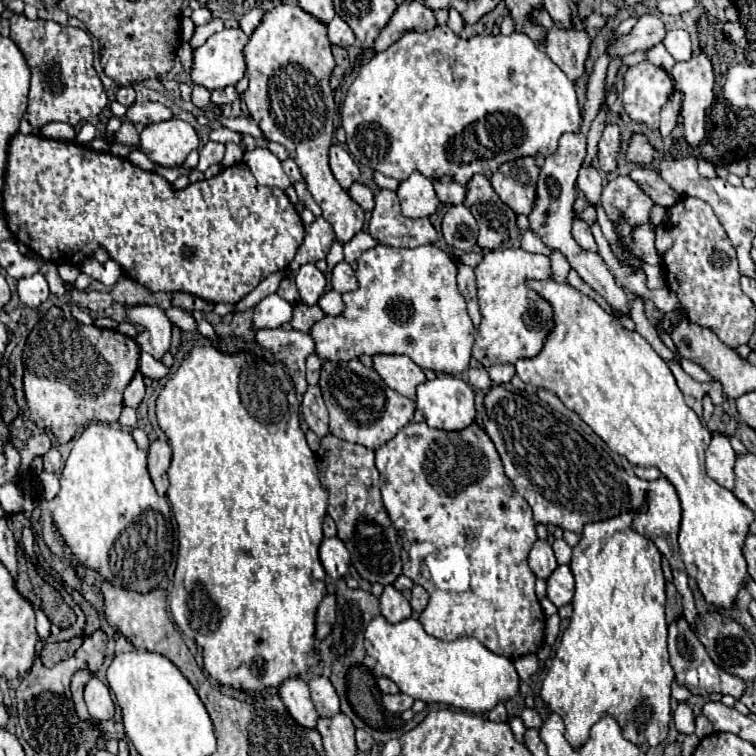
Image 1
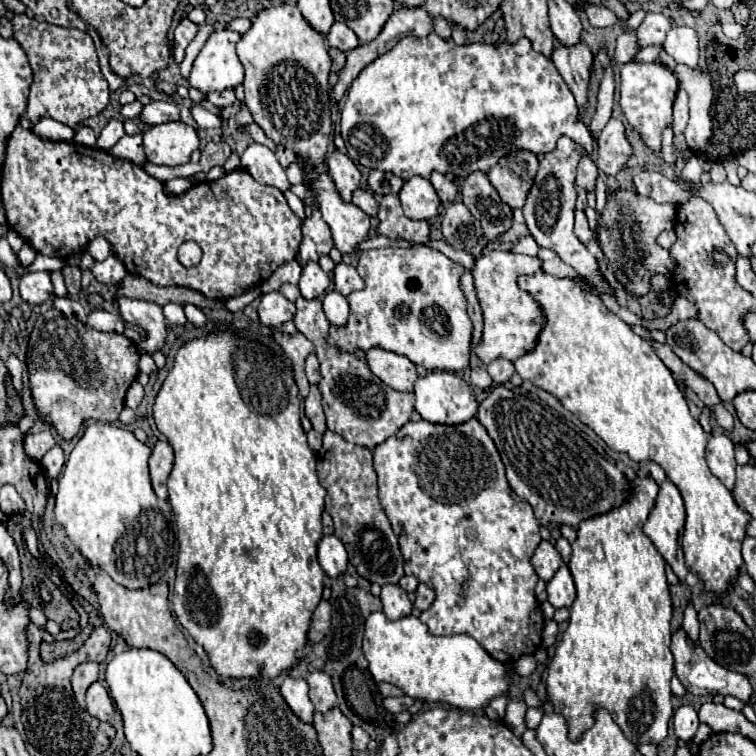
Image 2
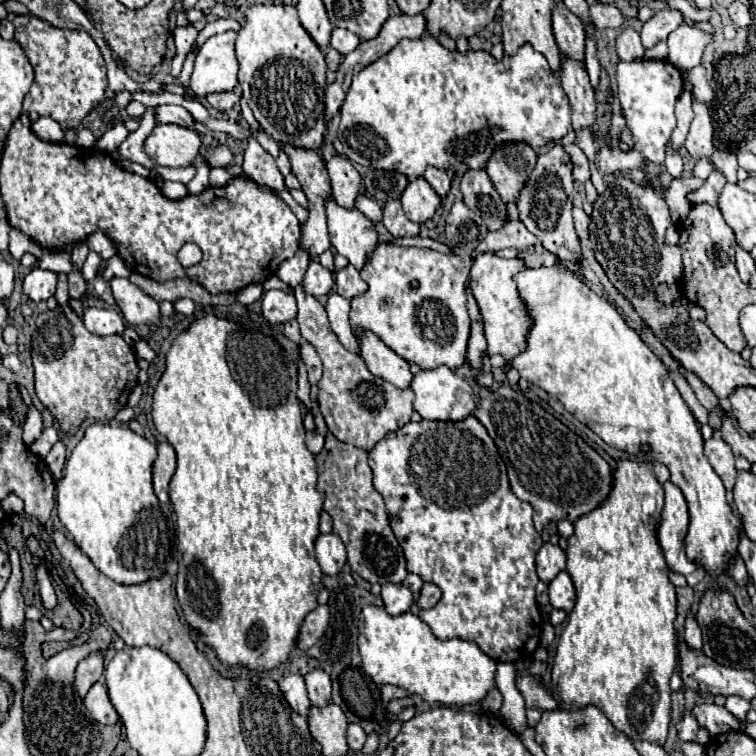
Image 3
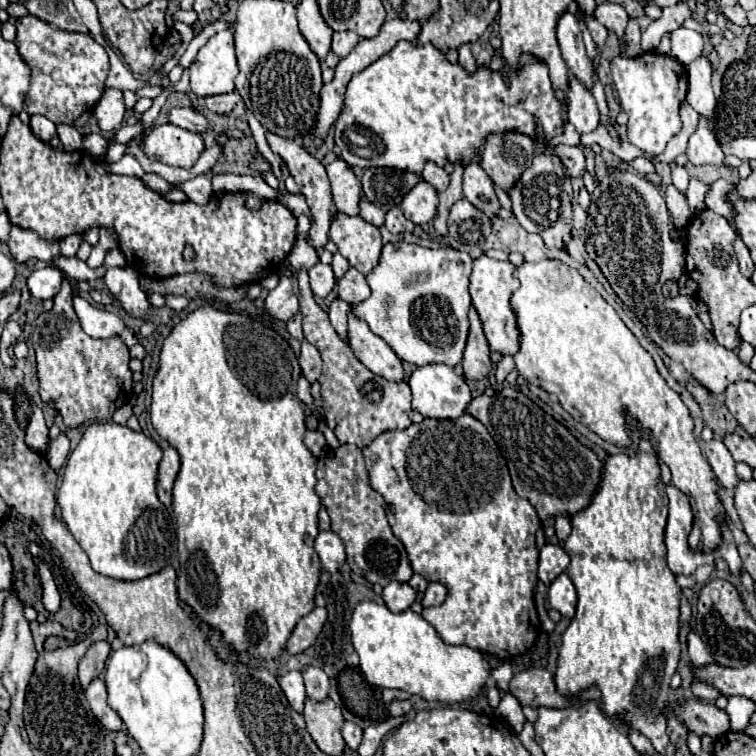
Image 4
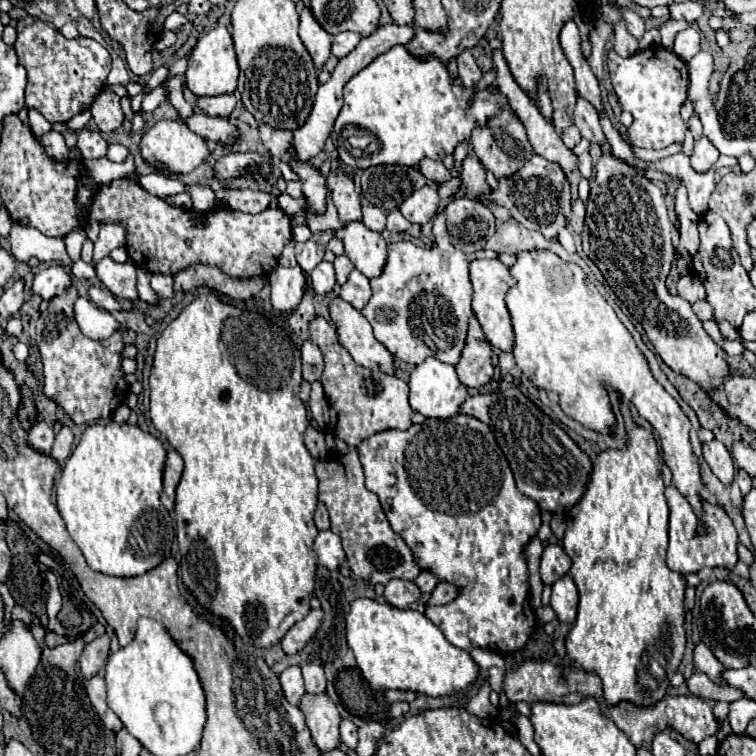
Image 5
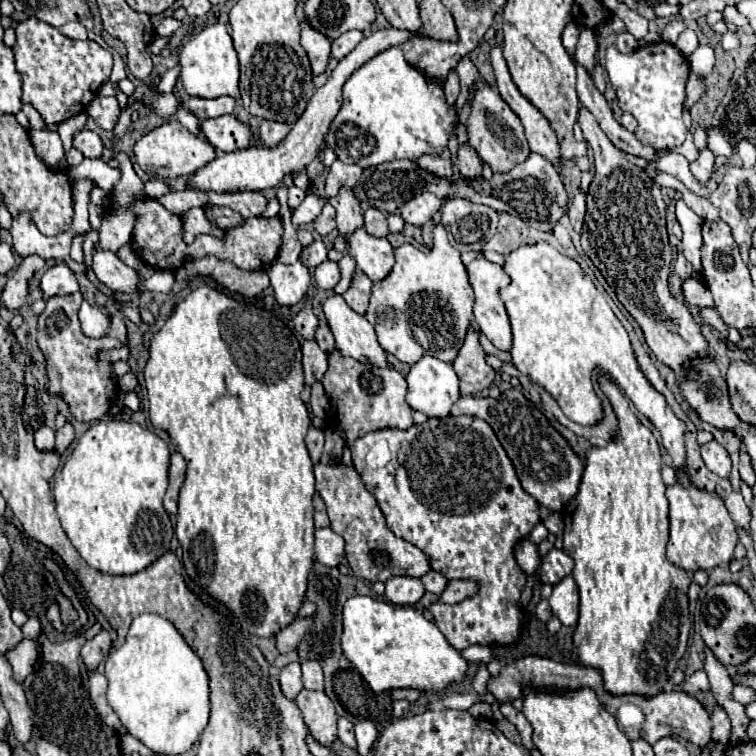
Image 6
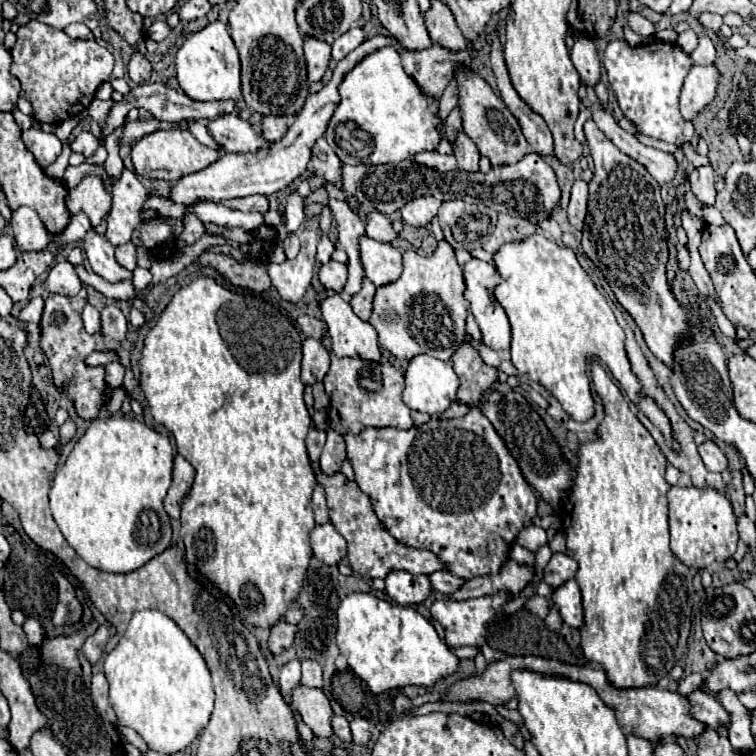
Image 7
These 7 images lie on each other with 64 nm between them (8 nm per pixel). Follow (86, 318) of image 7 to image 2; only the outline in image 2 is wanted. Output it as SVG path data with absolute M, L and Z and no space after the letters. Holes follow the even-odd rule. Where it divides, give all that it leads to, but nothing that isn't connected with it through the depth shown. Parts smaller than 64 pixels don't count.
M94 310L88 316L88 326L100 332L124 332L124 320L114 314L114 312L106 312L106 310Z

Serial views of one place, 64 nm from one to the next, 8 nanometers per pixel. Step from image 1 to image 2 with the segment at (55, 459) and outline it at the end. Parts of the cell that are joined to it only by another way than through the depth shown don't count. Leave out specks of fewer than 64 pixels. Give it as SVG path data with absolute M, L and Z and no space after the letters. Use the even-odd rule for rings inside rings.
M54 446L46 452L46 456L40 460L40 464L44 466L46 474L52 476L52 478L58 478L60 472L62 472L62 466L64 466L64 454L62 454L62 448L60 446Z

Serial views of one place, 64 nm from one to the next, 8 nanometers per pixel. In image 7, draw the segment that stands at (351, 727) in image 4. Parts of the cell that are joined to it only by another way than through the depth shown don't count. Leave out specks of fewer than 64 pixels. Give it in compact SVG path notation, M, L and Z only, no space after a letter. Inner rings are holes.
M334 716L332 718L332 728L334 728L334 734L342 740L342 742L352 742L352 734L350 734L350 726L348 726L348 720L344 716Z

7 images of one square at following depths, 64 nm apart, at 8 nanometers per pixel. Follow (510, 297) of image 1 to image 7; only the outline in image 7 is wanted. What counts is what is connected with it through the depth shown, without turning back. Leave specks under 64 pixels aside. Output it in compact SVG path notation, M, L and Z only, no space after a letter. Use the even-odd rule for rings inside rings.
M472 258L470 262L464 264L464 280L466 280L466 300L472 306L472 314L482 330L484 336L484 344L492 350L508 350L510 348L510 322L508 316L504 312L504 308L500 306L500 302L494 298L494 288L502 282L502 276L496 272L494 264L482 262L478 258Z

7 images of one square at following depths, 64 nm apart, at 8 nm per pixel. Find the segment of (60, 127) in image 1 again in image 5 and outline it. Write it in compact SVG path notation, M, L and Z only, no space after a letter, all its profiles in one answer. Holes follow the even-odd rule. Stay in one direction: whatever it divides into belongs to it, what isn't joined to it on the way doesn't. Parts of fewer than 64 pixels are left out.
M30 110L30 112L28 112L28 118L30 118L30 128L32 128L32 132L34 132L36 136L44 136L46 132L52 130L52 124L50 124L40 112Z

